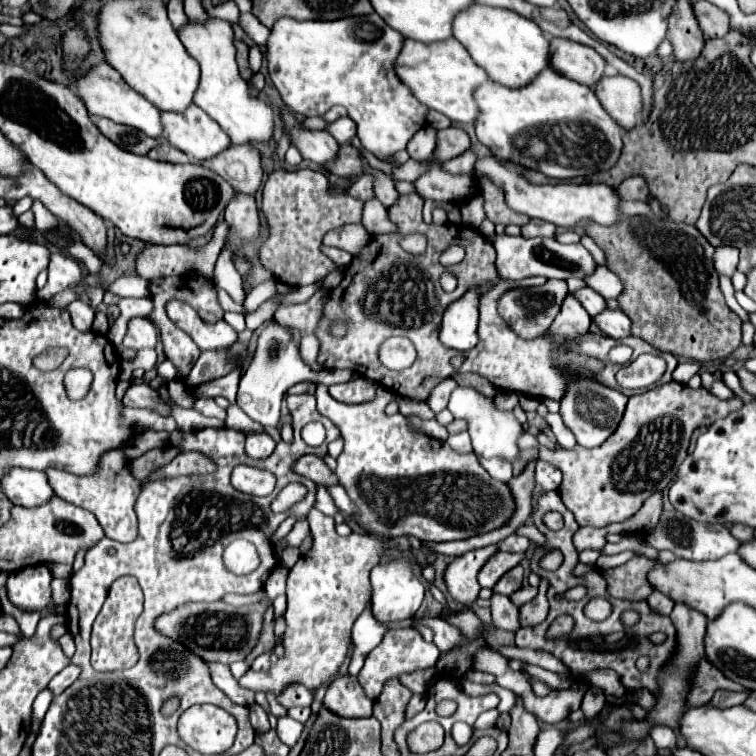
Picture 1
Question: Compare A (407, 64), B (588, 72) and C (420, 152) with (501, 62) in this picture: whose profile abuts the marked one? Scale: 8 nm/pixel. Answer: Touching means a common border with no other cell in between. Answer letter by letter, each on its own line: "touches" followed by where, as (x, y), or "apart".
A: touches (471, 57)
B: touches (549, 52)
C: apart

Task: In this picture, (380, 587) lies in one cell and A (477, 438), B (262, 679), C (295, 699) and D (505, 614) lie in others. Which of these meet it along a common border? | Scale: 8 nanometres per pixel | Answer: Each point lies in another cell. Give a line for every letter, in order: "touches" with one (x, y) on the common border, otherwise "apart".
A: apart
B: touches (370, 580)
C: apart
D: apart

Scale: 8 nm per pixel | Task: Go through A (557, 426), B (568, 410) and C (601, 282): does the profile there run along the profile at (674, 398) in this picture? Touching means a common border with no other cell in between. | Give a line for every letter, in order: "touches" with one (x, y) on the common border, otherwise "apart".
A: touches (569, 449)
B: touches (612, 434)
C: apart

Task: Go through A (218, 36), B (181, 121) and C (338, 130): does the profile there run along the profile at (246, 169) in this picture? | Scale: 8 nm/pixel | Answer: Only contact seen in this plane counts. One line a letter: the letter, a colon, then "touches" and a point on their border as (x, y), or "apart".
A: touches (242, 144)
B: touches (217, 155)
C: apart

